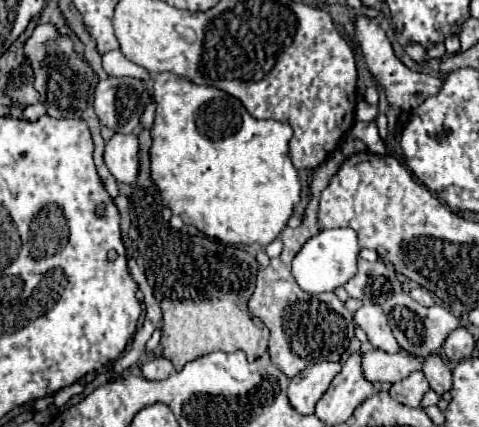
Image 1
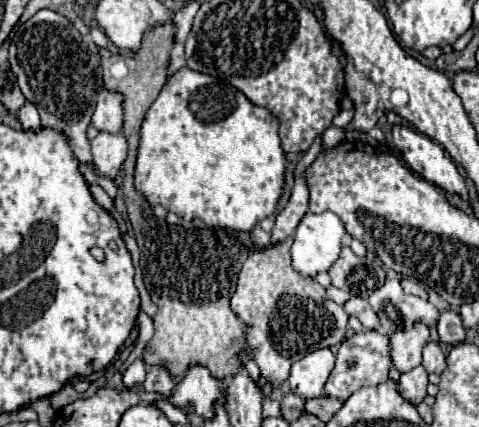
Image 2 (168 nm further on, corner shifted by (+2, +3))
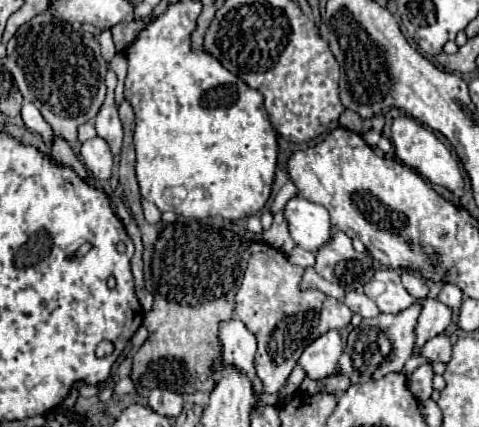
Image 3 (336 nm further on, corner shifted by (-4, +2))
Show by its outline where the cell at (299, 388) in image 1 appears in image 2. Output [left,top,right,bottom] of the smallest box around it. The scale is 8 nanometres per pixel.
[288,348,336,400]

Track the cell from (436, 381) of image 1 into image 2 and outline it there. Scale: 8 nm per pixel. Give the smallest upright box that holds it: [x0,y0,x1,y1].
[422,342,446,374]

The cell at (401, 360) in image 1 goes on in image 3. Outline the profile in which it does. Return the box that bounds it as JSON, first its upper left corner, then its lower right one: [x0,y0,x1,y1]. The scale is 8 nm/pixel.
[416,299,452,349]

